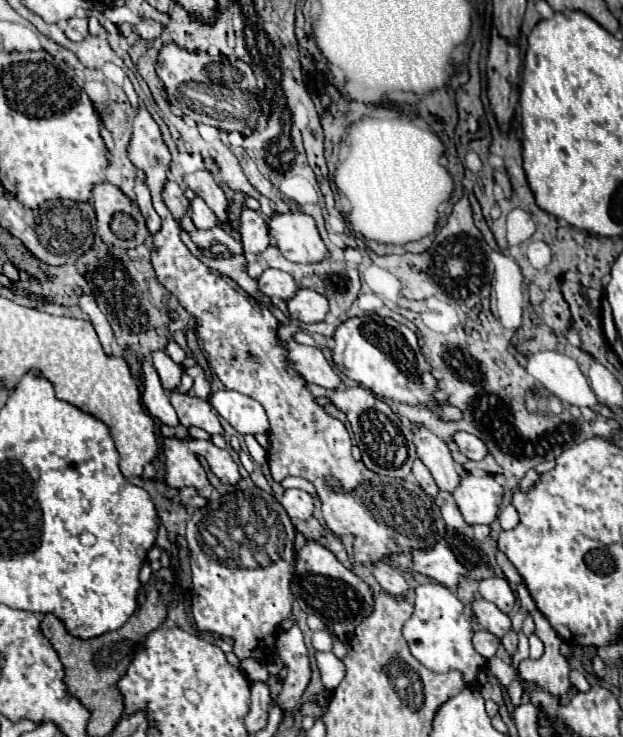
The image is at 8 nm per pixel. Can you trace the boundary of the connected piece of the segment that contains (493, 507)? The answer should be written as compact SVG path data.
M467 473L461 477L461 483L453 491L453 497L465 523L489 525L497 517L503 499L503 487L489 475L475 477Z

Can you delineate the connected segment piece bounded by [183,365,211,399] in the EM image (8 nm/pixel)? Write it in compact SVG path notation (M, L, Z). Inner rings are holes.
M193 365L193 367L189 367L189 369L185 367L183 373L187 373L187 375L193 377L193 387L189 389L189 395L201 397L201 399L207 399L207 397L211 395L211 385L209 385L209 381L205 379L205 373L203 373L203 369L201 369L199 365Z

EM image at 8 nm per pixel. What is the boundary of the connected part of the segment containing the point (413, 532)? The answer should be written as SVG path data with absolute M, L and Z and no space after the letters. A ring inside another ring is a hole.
M141 105L133 123L133 137L129 143L129 159L131 163L145 173L145 183L151 191L153 197L153 207L161 217L161 229L153 237L153 251L151 251L151 263L155 267L157 279L161 285L173 293L179 303L185 307L187 313L191 313L197 321L197 335L203 341L203 347L209 355L209 365L221 379L221 383L237 393L243 393L255 401L259 401L269 417L271 431L269 431L269 469L271 477L275 481L281 481L287 475L293 477L303 477L311 481L317 489L317 497L323 505L323 519L327 527L333 533L351 533L355 535L355 559L363 565L369 565L377 559L391 559L395 565L401 569L409 571L411 567L411 549L413 547L431 547L437 541L437 527L431 515L433 501L423 493L423 489L407 479L393 479L393 477L381 477L369 471L361 461L355 461L351 457L351 439L345 429L345 425L327 415L323 407L319 407L313 399L313 395L307 391L305 379L287 363L285 359L285 349L275 343L277 327L279 321L271 315L269 309L265 309L257 299L253 299L249 293L245 293L233 279L221 275L217 269L211 269L205 265L201 259L197 259L181 241L179 237L179 223L173 219L165 203L161 201L161 189L167 179L167 169L169 169L169 149L165 147L157 123L151 119L149 111Z

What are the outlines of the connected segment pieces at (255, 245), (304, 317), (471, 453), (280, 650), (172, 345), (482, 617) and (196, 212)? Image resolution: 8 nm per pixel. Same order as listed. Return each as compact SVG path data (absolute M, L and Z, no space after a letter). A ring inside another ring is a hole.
M247 207L239 215L239 235L247 255L257 255L269 247L267 221Z
M299 289L293 299L287 301L289 317L301 323L319 323L329 311L329 303L313 289Z
M457 431L457 433L453 435L453 441L457 443L459 451L461 451L463 455L467 455L469 459L473 459L473 461L481 461L481 459L487 455L485 443L483 443L481 439L477 439L475 435L469 435L469 433L465 433L465 431Z
M293 623L291 629L283 631L277 637L277 655L287 667L287 677L283 681L283 691L279 693L275 703L279 703L283 711L291 711L301 699L301 693L305 691L311 677L307 649L297 623Z
M173 339L167 343L167 355L169 355L177 365L181 365L183 359L185 359L185 351L183 351L183 349L177 345L177 341L173 341Z
M473 599L471 609L473 609L475 619L479 621L479 625L483 629L487 629L489 633L493 633L497 637L503 637L511 629L509 615L501 613L493 603L489 603L485 599Z
M195 197L195 201L191 201L193 207L193 223L197 229L213 229L217 225L217 217L213 215L213 211L207 207L207 203L199 197Z

